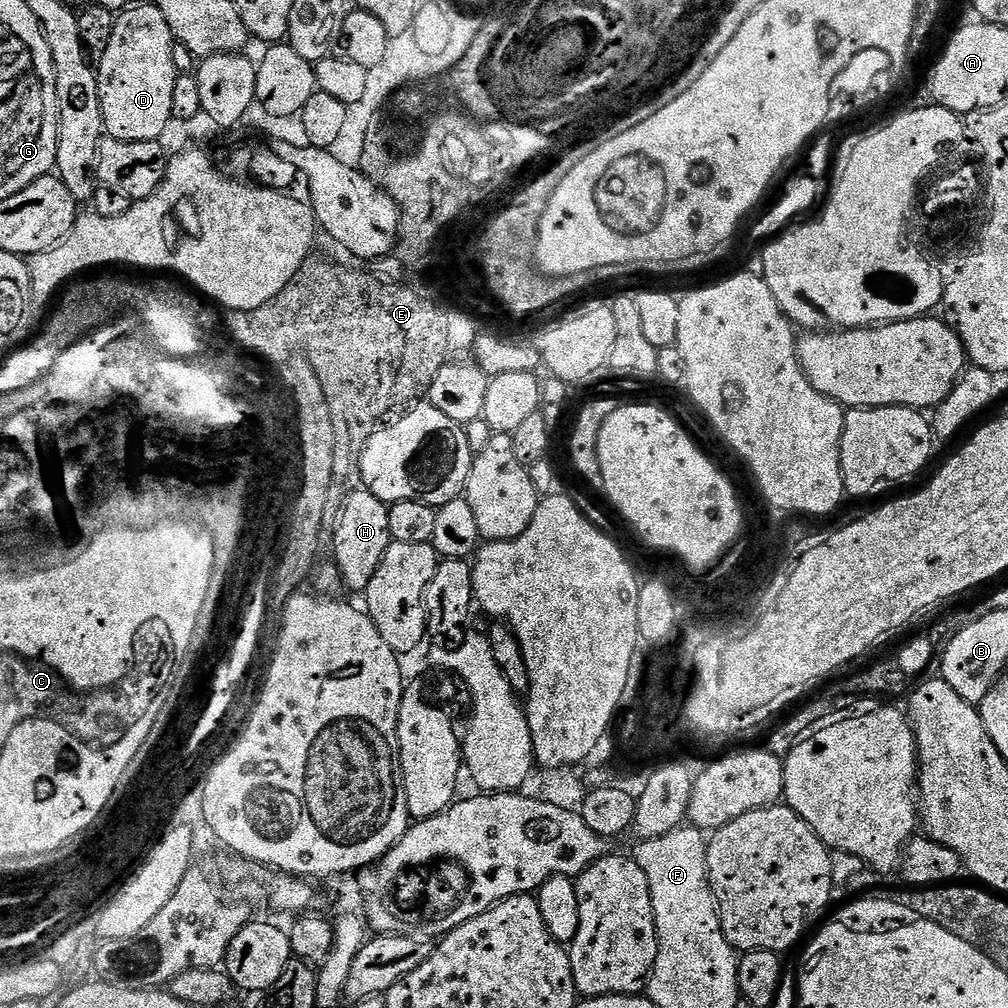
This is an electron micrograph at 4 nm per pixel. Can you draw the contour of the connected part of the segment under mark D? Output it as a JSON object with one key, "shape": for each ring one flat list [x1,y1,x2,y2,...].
{"shape":[[136,2,132,7,123,9,116,16,114,34,110,34,110,42,106,42,106,50,98,57,96,68,105,133,126,142,160,140,168,124,173,123,174,82,177,75,174,66,172,31,170,26,166,26,166,17,162,14,162,10,158,10,155,2,148,2,148,4]]}

